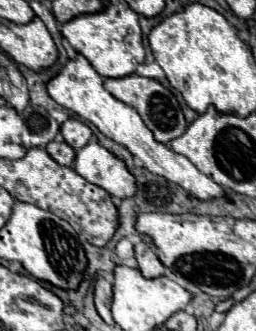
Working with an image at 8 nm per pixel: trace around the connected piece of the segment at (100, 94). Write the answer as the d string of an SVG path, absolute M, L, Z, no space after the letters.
M82 54L68 58L68 62L62 66L62 70L54 78L48 80L46 90L54 102L68 108L70 112L76 112L84 120L92 122L104 136L112 138L114 142L124 144L134 154L134 158L142 160L144 168L150 170L152 174L164 176L166 180L180 184L186 192L190 192L192 196L196 196L200 200L224 196L224 188L220 184L216 184L214 180L210 180L206 174L202 174L186 156L180 156L172 148L168 148L166 144L156 142L154 134L148 130L148 126L144 126L140 114L132 106L116 100L104 88L104 78L90 66L90 62Z

